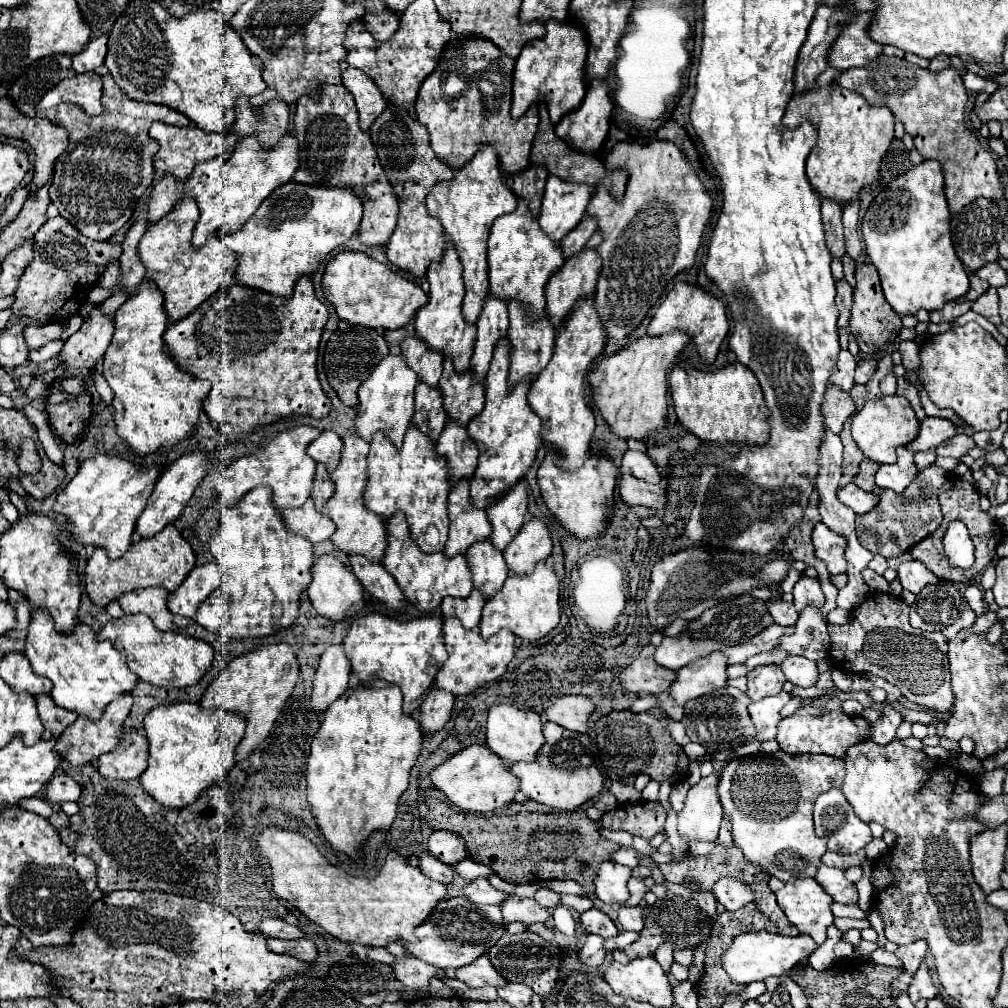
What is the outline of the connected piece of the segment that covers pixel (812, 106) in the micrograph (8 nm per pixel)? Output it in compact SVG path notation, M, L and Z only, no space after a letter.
M828 84L824 88L816 88L804 94L794 94L792 100L788 102L788 110L782 118L784 126L794 130L798 128L804 120L812 122L816 132L818 132L818 142L812 148L808 160L806 160L806 176L808 182L812 184L812 188L816 190L816 194L820 198L836 198L836 202L840 206L850 204L852 200L858 198L858 192L872 184L878 178L878 170L880 170L880 162L882 156L888 152L890 142L894 138L894 116L888 108L878 108L878 106L870 106L860 94L840 88L836 84Z

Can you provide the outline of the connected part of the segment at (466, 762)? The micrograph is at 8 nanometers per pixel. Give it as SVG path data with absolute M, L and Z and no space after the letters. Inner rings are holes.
M472 744L450 756L442 766L434 768L430 778L432 784L450 798L452 804L476 814L492 814L508 808L514 802L520 786L520 780L510 772L510 766L504 764L490 748L478 744Z

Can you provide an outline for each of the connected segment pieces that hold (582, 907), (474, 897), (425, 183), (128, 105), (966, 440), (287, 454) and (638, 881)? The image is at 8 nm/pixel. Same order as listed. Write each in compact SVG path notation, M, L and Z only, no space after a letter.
M568 896L568 906L582 914L582 912L590 910L594 904L592 904L592 900L586 898L586 896Z
M474 880L472 884L468 884L464 890L458 892L458 896L466 896L470 898L474 904L494 904L494 906L502 906L504 900L508 898L506 892L496 890L488 880Z
M386 106L382 116L372 124L370 138L376 146L378 160L384 166L388 182L392 182L394 186L398 208L400 208L398 226L386 246L386 256L400 270L410 272L416 278L424 278L428 266L432 262L440 262L446 248L446 234L440 222L436 222L436 218L428 218L426 196L436 182L452 180L454 170L448 170L444 162L436 162L436 156L424 126L420 126L418 120L408 116L408 112L400 110L398 106Z
M102 76L104 112L96 118L88 118L78 106L58 106L56 124L68 132L68 148L56 160L54 178L48 188L50 200L80 234L96 242L112 238L134 214L136 200L152 184L152 160L158 150L156 142L148 138L152 122L168 122L172 126L190 126L190 120L168 108L144 102L132 102L120 94L112 76Z
M958 434L958 436L954 436L952 440L944 442L944 446L938 446L938 448L936 448L936 454L938 454L938 456L952 456L952 458L958 460L958 458L962 458L964 454L968 454L974 446L976 446L976 444L974 444L974 440L972 440L970 436Z
M296 426L296 428L290 428L286 432L280 432L274 438L268 438L258 448L258 452L254 452L252 456L234 460L218 476L218 480L214 478L214 482L210 484L212 485L211 490L214 490L214 494L216 494L218 504L222 508L226 508L226 506L232 508L252 488L256 488L256 486L268 486L268 488L272 488L272 502L274 502L274 506L278 510L302 506L308 500L310 492L312 492L312 480L314 480L314 468L316 468L316 462L312 458L308 458L306 448L318 436L320 436L318 428Z
M630 878L630 882L628 882L628 888L630 888L631 895L625 905L629 907L638 905L643 900L644 892L646 892L644 878Z

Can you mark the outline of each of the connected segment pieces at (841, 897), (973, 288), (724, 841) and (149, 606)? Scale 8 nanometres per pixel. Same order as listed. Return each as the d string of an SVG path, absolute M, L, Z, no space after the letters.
M820 866L816 880L820 886L824 886L824 890L840 904L850 904L850 906L858 906L858 890L852 882L848 882L844 878L844 872L838 868L830 868L830 866Z
M970 272L970 290L962 296L964 300L976 300L978 296L982 296L986 290L988 290L990 286L988 286L988 282L984 282L984 280L980 280L974 272Z
M724 817L720 826L719 835L716 840L717 843L723 846L730 847L733 845L732 835L731 835L731 822L728 817Z
M144 588L134 590L132 594L124 594L118 598L124 614L146 614L158 630L180 630L184 626L196 624L196 620L186 616L174 616L166 606L168 592L158 588Z

